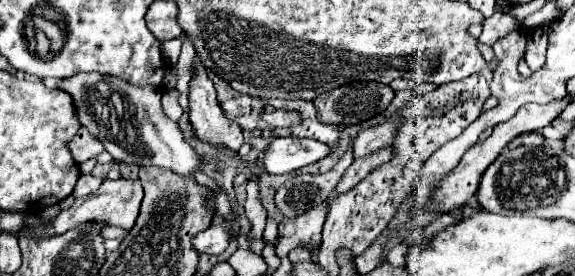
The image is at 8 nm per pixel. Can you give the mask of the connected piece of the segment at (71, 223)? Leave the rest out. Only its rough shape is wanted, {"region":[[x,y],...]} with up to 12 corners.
{"region":[[106,179],[52,225],[28,215],[34,237],[66,233],[84,221],[132,229],[140,213],[138,179]]}

